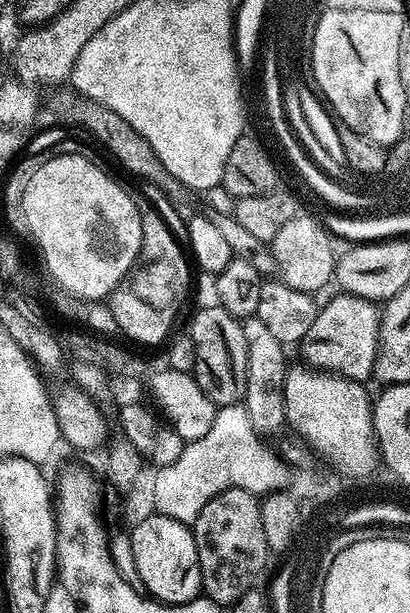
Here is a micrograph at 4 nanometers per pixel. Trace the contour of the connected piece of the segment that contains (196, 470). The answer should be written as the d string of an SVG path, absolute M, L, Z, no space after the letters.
M243 402L219 406L213 414L211 427L204 436L189 440L182 452L178 453L172 463L160 468L152 481L153 510L167 518L177 519L187 525L196 521L206 503L226 489L244 489L259 496L264 489L278 487L286 481L286 469L280 465L281 456L270 451L260 442L259 432L253 427L250 413Z

